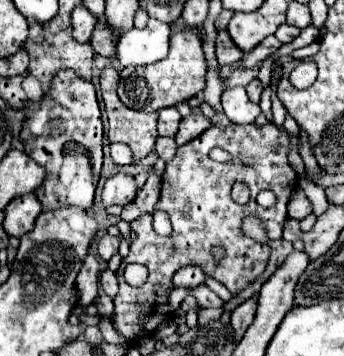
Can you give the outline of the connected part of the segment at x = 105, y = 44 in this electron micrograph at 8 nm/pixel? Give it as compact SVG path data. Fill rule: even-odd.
M97 20L97 26L95 26L93 36L91 36L91 40L89 40L89 44L93 46L93 50L95 50L97 54L101 54L101 56L111 58L115 40L117 40L117 36L115 36L115 32L113 32L111 28L107 28L105 20Z

